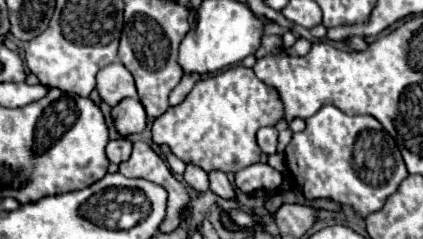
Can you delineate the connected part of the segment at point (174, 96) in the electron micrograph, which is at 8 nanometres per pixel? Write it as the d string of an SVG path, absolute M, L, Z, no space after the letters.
M184 76L184 78L180 80L180 84L172 90L172 94L170 94L170 104L174 106L174 104L182 102L182 100L184 100L184 96L192 90L192 86L194 86L200 78L202 78L202 76Z

